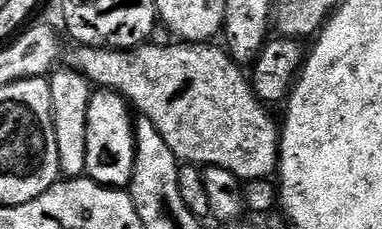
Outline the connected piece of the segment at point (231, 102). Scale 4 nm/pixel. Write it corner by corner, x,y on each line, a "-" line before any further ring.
210,42
154,43
82,46
73,63
95,85
122,93
153,120
174,152
186,158
211,156
211,161
246,178
273,177
278,170
280,124
270,117
247,73
242,73
243,65
225,47
213,48

